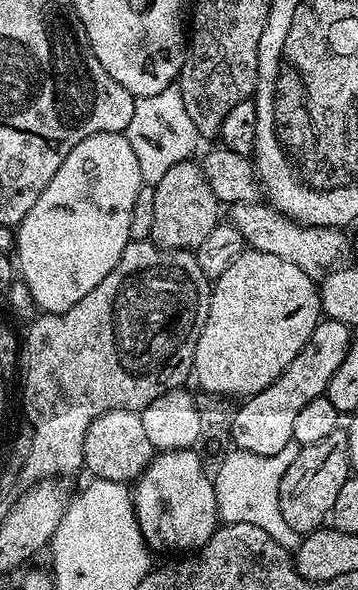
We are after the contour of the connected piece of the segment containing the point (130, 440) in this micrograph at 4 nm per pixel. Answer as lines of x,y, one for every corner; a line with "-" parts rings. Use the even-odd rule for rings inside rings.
112,409
96,417
91,427
87,427
87,435
83,439
83,459
85,469
93,472
92,476
96,479
136,482
153,462
154,456
155,450
151,439
147,439
140,413

